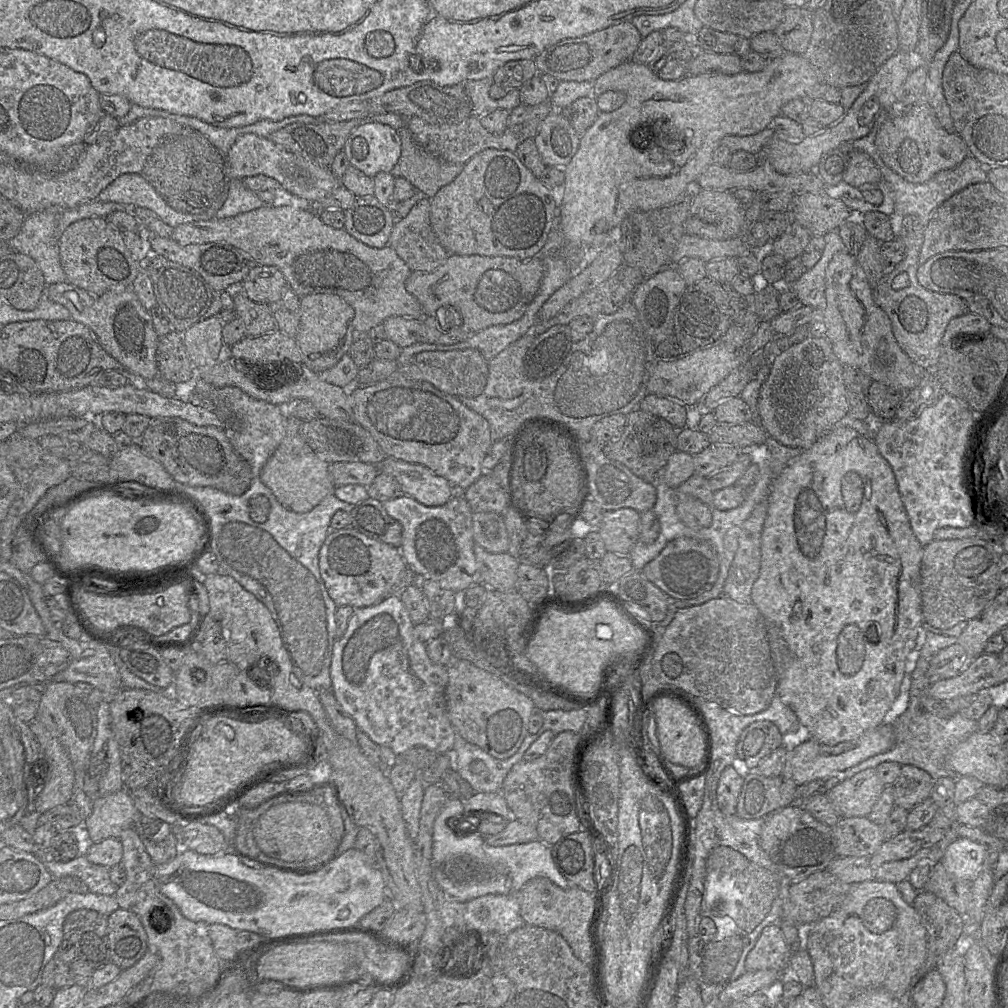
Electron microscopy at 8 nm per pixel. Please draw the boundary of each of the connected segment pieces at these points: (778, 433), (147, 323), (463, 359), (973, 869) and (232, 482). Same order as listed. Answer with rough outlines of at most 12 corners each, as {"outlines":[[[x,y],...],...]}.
{"outlines":[[[826,336],[771,360],[761,426],[806,450],[849,414]],[[70,283],[48,297],[87,326],[131,382],[159,376],[150,312],[132,290]],[[473,348],[422,352],[396,371],[475,398],[488,361]],[[957,837],[939,861],[953,878],[973,881],[987,849]],[[151,418],[134,441],[178,483],[234,496],[251,467],[227,428]]]}

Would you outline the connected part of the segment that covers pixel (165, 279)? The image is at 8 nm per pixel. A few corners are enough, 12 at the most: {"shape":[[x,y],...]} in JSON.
{"shape":[[157,254],[144,266],[172,330],[202,321],[216,292]]}

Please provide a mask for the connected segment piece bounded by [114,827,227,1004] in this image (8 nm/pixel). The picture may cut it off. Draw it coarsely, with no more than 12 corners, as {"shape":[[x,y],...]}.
{"shape":[[135,828],[114,896],[139,917],[152,1001],[209,1003],[227,977],[208,925],[160,891]]}

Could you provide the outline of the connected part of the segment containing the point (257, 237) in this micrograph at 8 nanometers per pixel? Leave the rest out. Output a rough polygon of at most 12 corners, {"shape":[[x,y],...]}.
{"shape":[[263,205],[181,224],[279,269],[299,297],[339,296],[355,339],[417,320],[412,271],[311,210]]}

